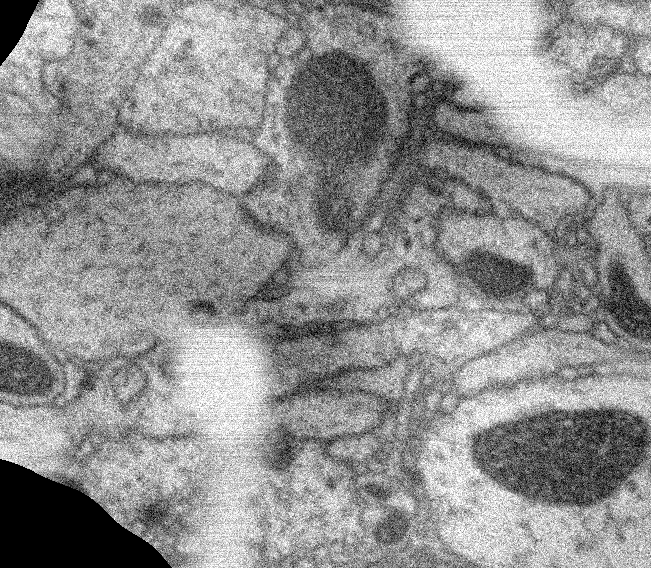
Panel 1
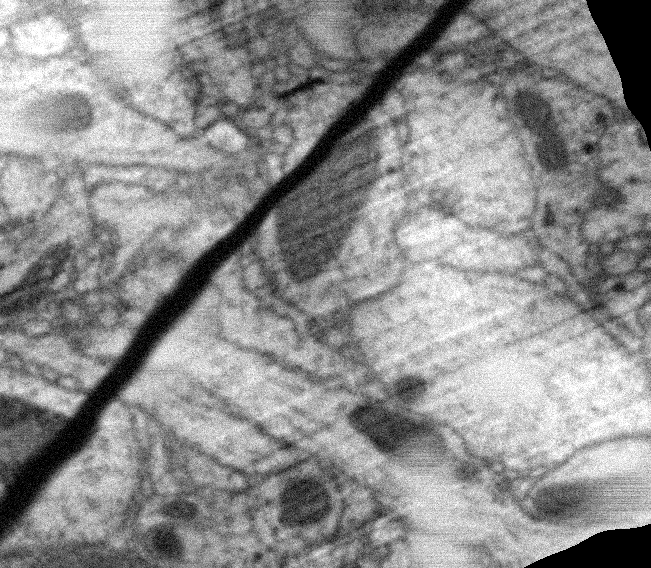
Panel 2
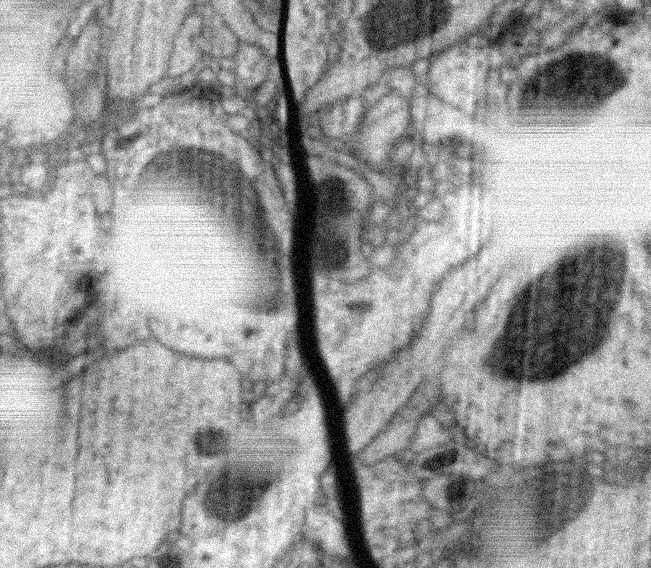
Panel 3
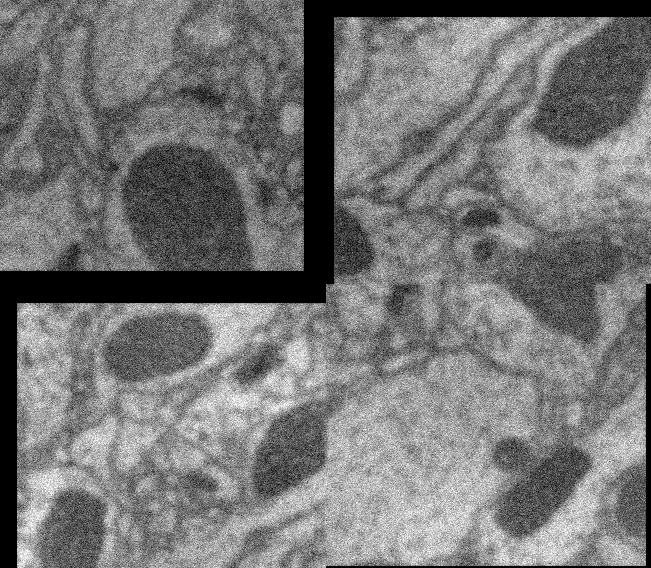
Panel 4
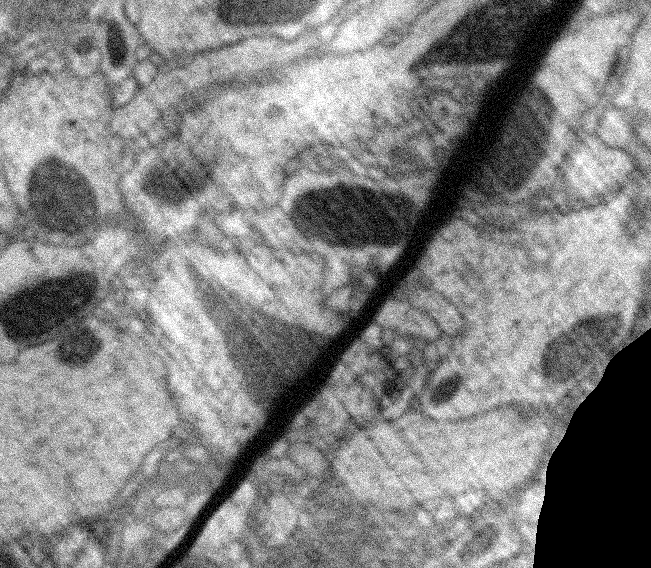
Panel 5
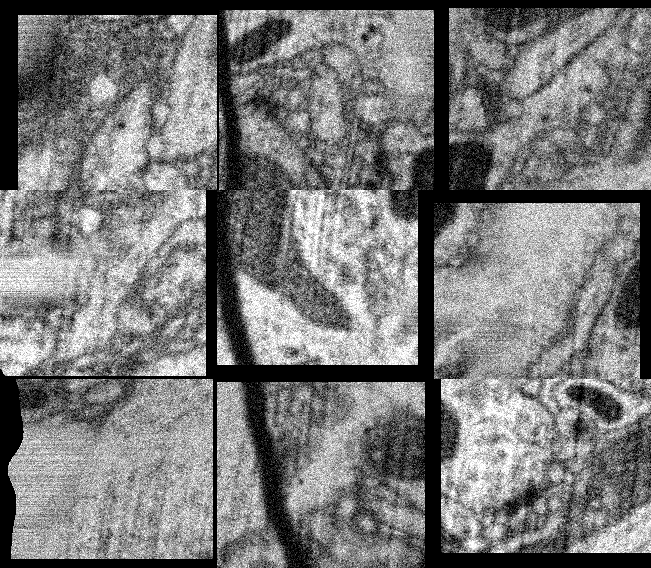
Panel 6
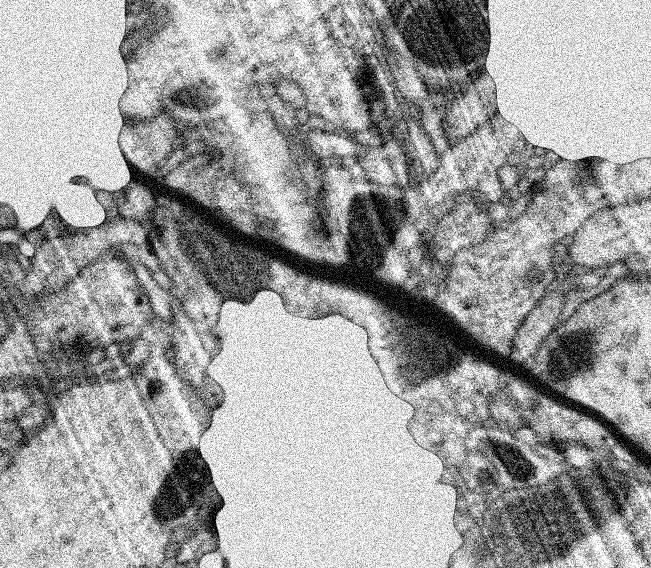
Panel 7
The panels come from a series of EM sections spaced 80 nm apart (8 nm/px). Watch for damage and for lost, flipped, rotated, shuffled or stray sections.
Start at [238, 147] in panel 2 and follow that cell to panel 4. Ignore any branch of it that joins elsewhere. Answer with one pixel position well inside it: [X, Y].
[294, 117]

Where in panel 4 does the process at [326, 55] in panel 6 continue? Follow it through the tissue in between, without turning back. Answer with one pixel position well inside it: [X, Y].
[266, 46]

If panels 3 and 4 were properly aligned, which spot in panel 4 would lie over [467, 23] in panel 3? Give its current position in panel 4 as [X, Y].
[215, 358]

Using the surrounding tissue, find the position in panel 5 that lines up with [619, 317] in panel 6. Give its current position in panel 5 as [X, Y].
[237, 16]

